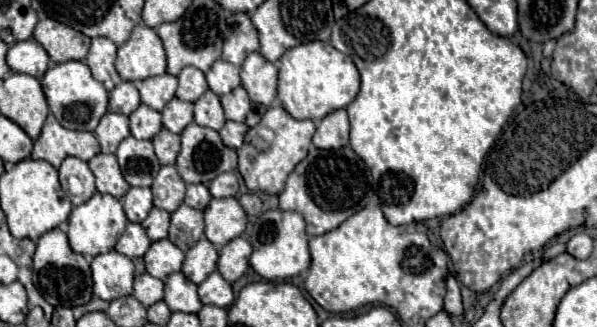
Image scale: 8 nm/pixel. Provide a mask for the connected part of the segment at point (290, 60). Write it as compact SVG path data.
M314 40L310 44L300 44L286 50L280 58L278 74L278 98L286 112L298 120L324 118L326 114L346 108L360 90L358 68L350 56L338 52L332 44Z

